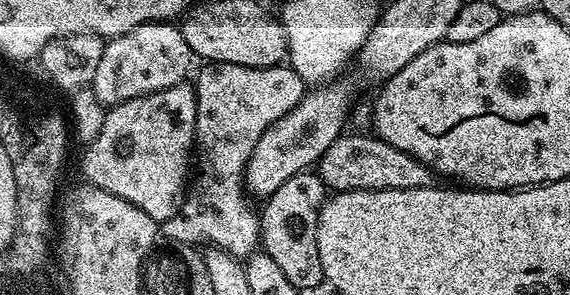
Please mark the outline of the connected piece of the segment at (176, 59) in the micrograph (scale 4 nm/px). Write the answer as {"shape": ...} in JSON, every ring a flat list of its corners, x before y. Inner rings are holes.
{"shape":[[173,22,156,24,140,24,125,36,112,37,103,50,103,58,99,58,99,66,95,70,91,89,95,99,104,106,121,104,124,100,134,100,140,96,150,96,159,90,167,90,171,86,182,83,195,63,193,52,187,46,187,38,183,38,180,27]]}

